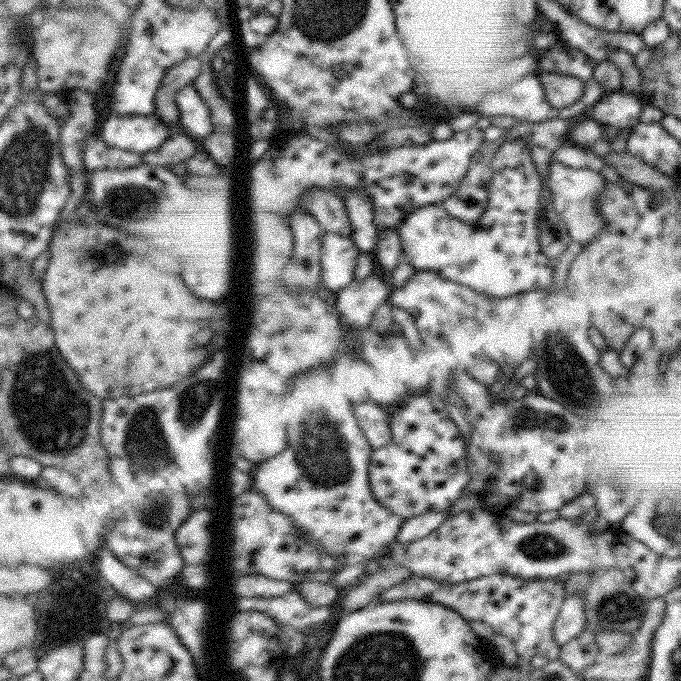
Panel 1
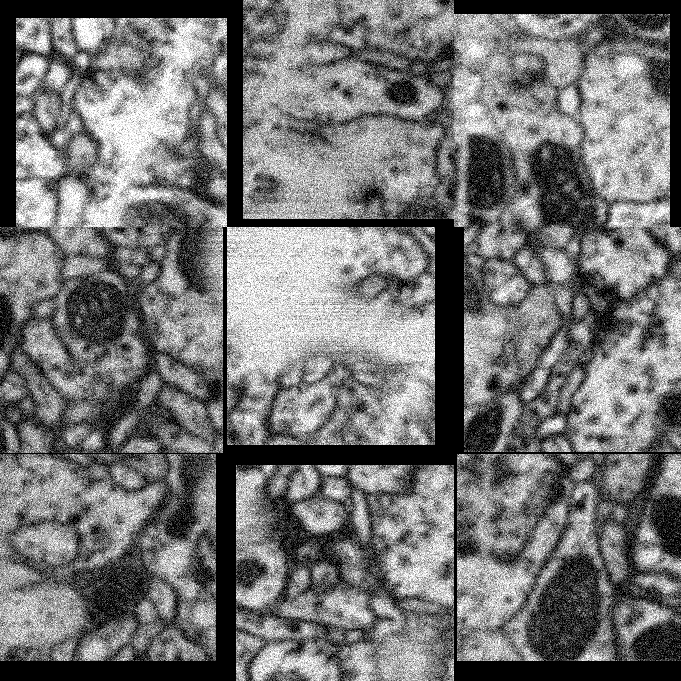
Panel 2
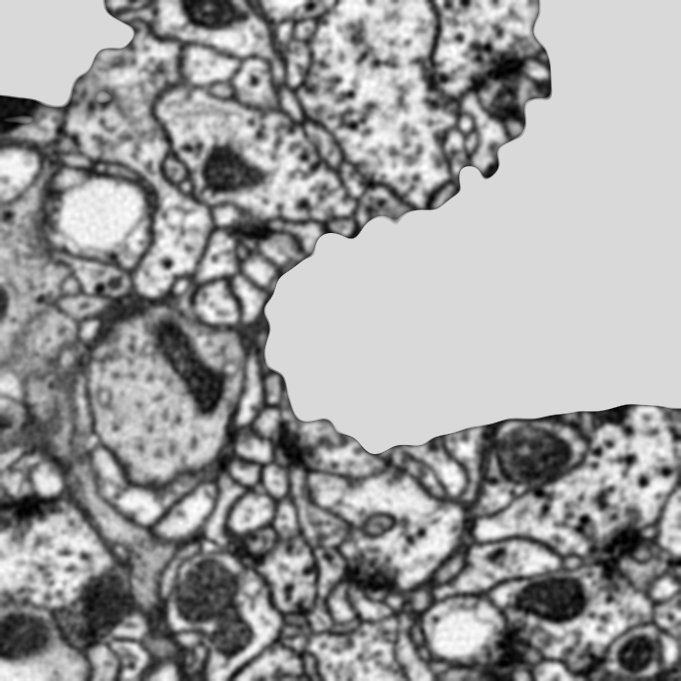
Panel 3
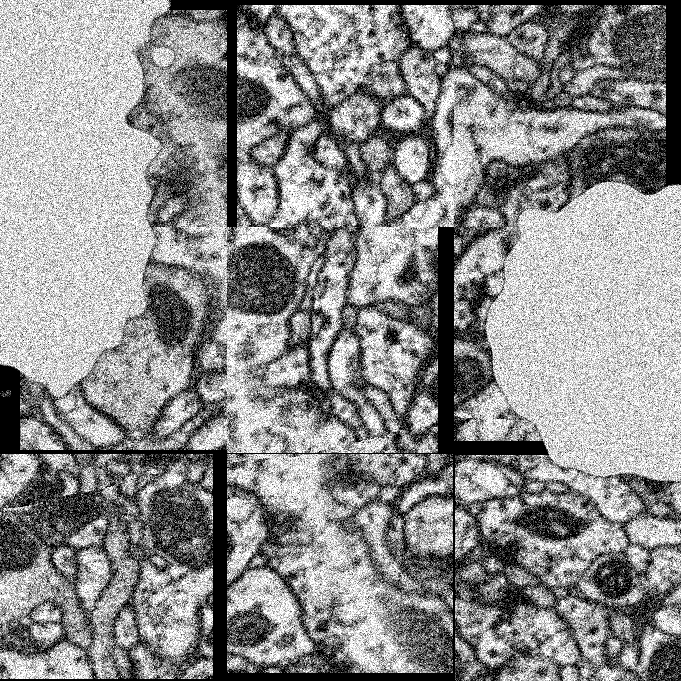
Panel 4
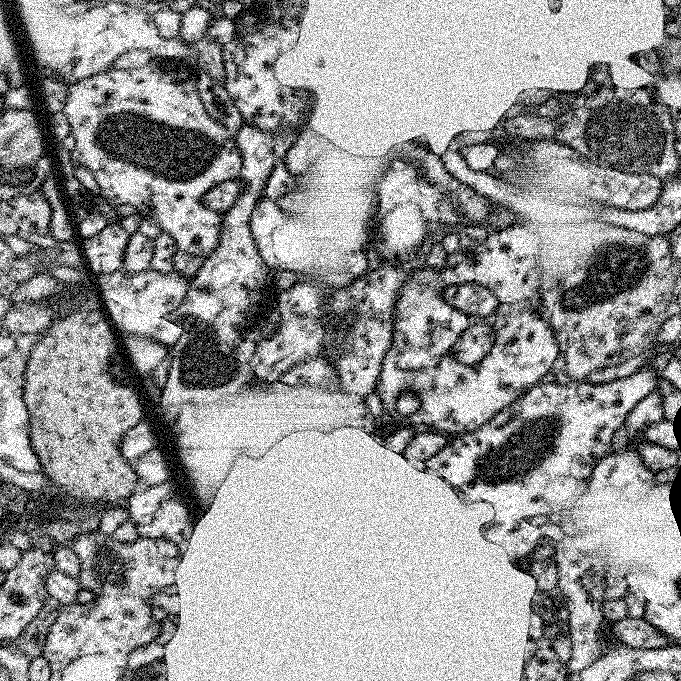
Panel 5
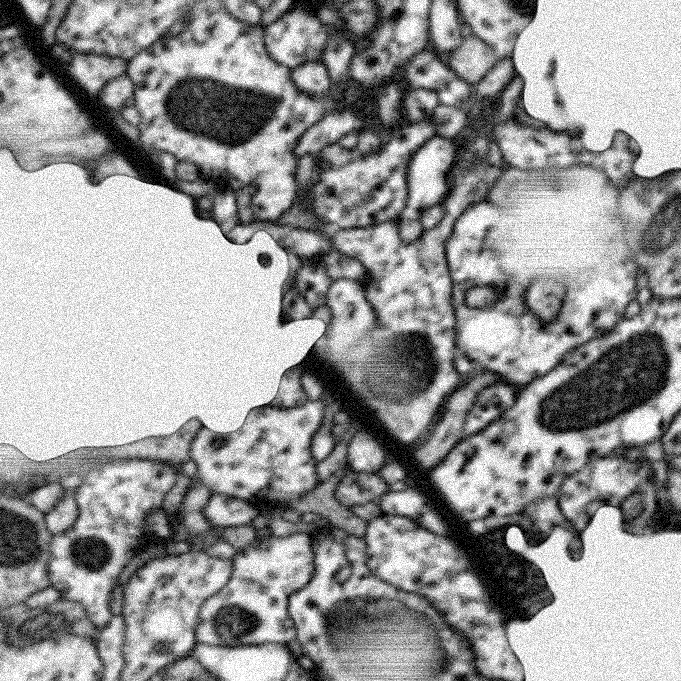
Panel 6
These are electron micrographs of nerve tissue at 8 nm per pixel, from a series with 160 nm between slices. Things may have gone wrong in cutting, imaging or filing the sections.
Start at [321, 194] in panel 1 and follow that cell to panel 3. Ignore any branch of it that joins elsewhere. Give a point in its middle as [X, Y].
[328, 146]

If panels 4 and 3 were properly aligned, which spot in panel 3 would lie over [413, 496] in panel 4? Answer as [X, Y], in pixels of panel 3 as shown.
[435, 588]

